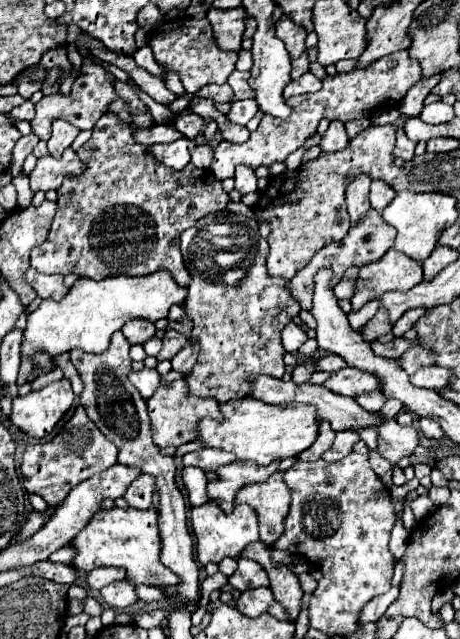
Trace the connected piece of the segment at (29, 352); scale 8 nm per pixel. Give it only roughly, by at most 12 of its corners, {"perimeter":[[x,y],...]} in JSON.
{"perimeter":[[168,271],[78,279],[28,315],[22,353],[104,353],[184,305]]}

